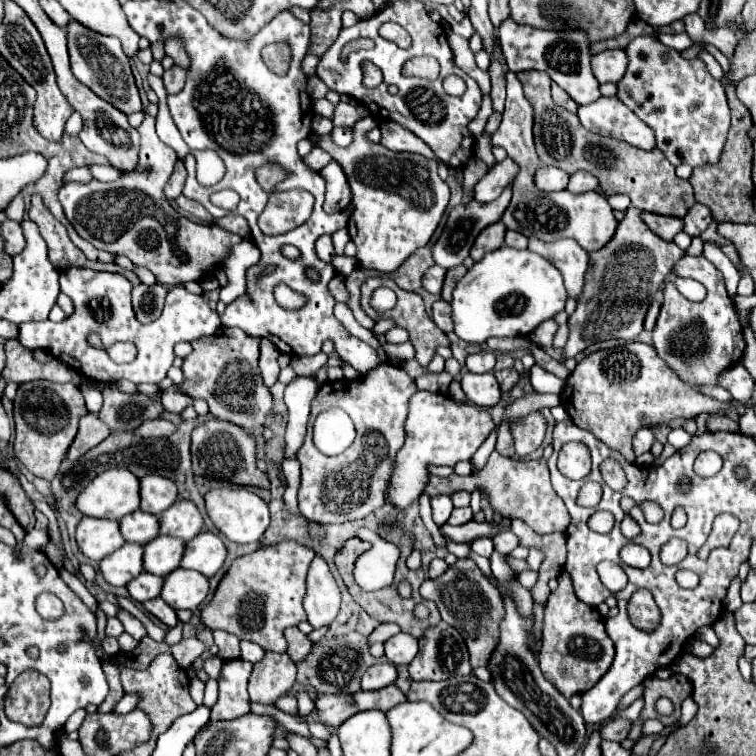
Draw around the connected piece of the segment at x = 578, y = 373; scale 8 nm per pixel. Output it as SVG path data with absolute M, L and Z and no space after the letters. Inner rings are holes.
M627 343L583 357L567 377L561 403L577 427L591 431L599 441L629 461L635 461L631 439L645 425L661 425L677 417L691 419L699 413L725 413L729 409L737 409L739 417L744 414L744 408L735 401L721 403L689 389L647 343ZM605 359L611 359L611 371L605 367Z

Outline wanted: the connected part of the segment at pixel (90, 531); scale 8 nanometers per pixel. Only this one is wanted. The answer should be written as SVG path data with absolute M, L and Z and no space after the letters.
M83 517L81 525L77 525L75 537L83 555L87 555L93 561L101 561L125 543L119 531L119 521L95 517Z

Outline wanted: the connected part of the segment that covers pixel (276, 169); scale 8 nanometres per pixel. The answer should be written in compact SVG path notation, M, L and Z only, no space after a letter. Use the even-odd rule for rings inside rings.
M263 165L261 169L257 169L257 181L267 193L271 193L271 189L275 189L275 185L281 181L283 175L285 175L285 171L279 165Z

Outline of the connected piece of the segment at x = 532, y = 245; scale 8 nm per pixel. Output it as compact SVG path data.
M529 239L529 249L549 259L561 271L569 297L577 301L585 283L585 271L589 269L589 253L581 249L573 239L559 239L553 243Z

